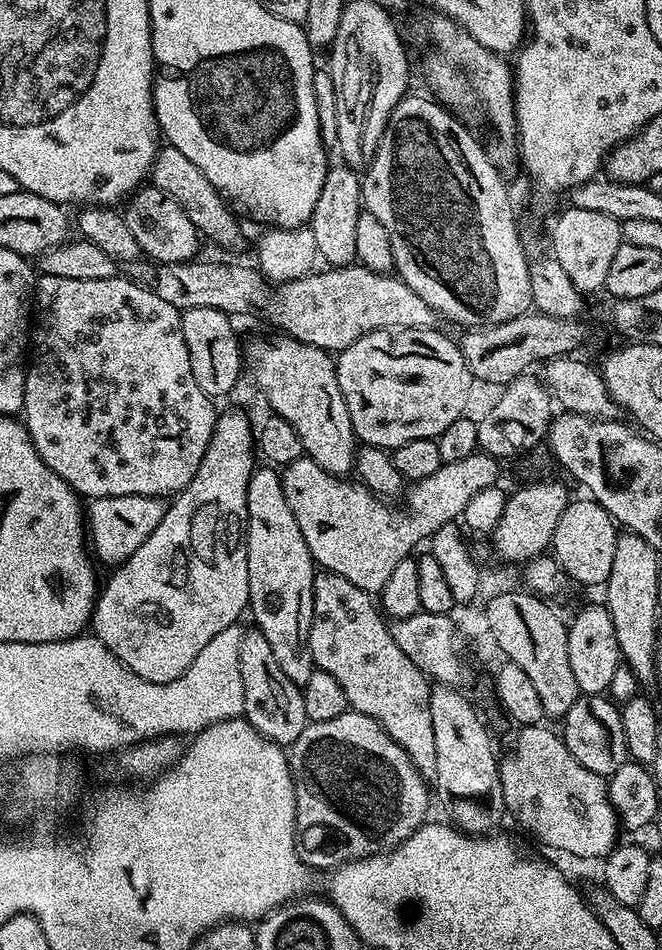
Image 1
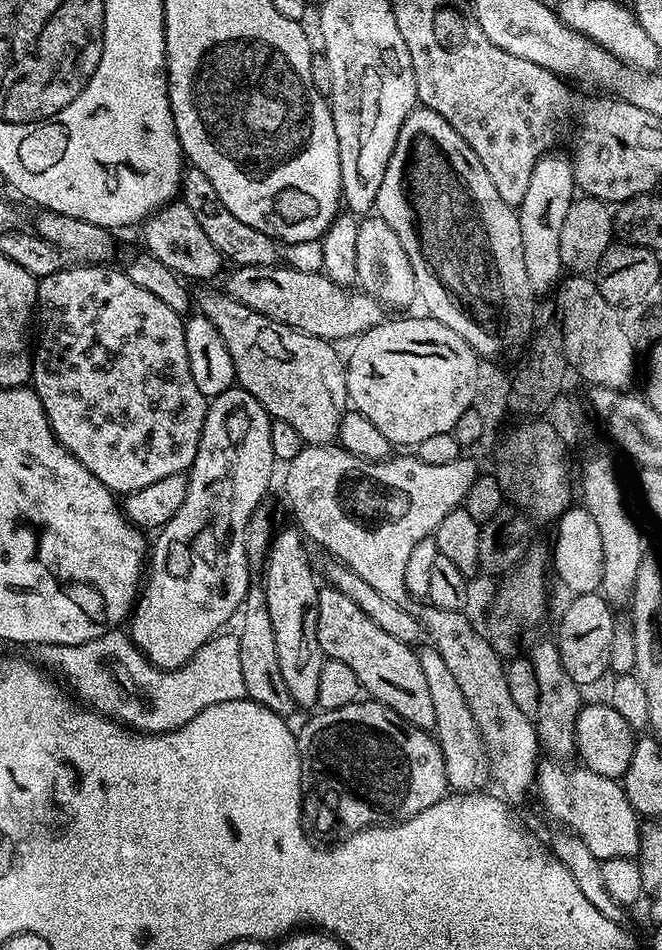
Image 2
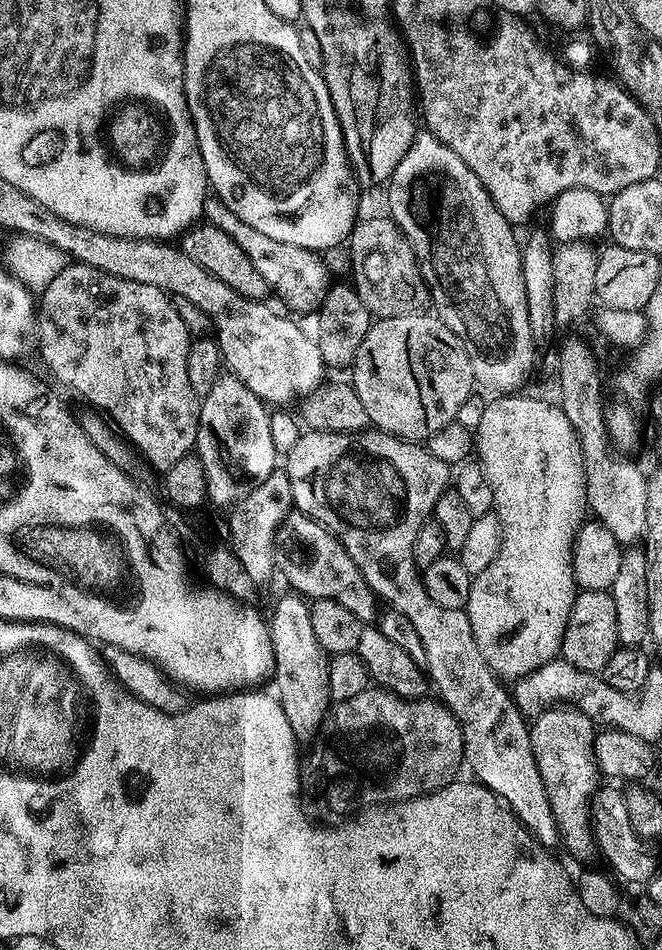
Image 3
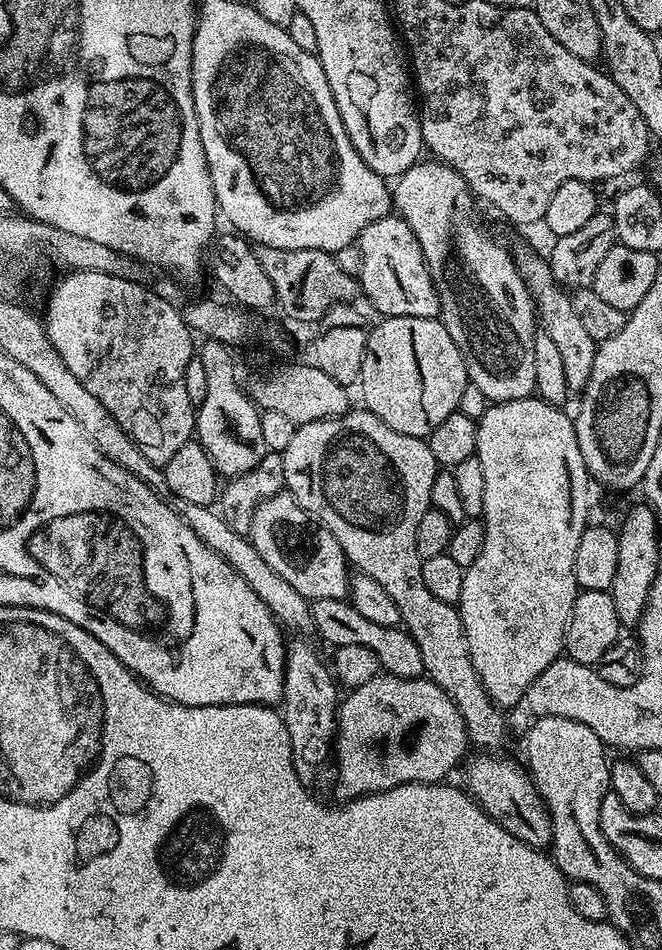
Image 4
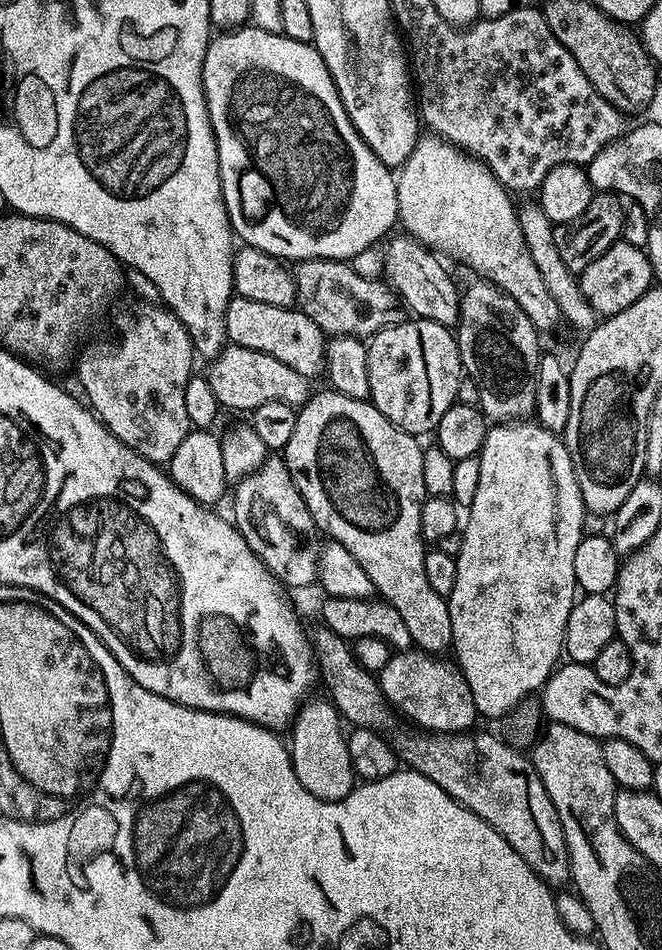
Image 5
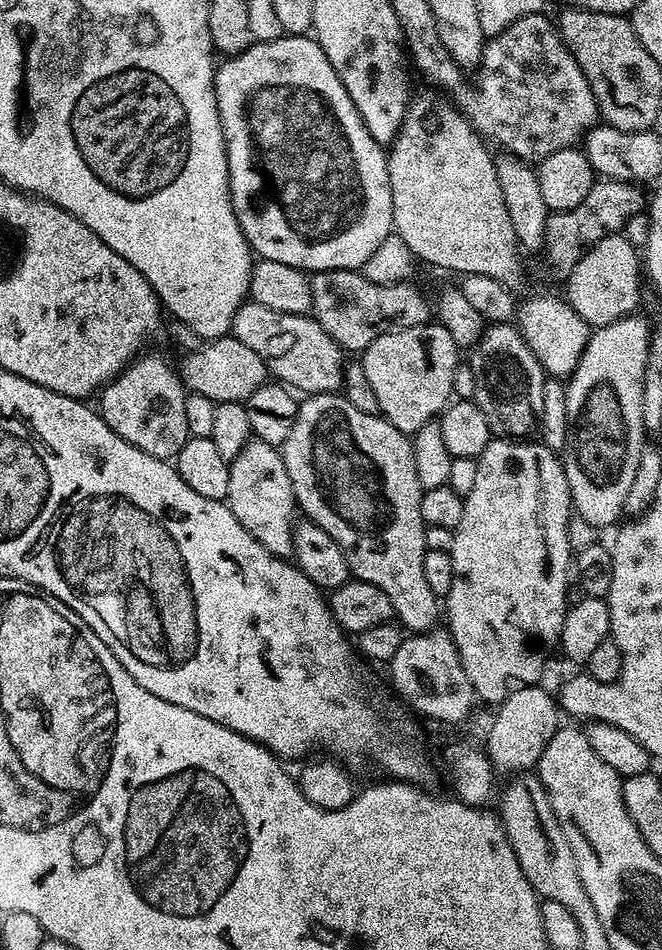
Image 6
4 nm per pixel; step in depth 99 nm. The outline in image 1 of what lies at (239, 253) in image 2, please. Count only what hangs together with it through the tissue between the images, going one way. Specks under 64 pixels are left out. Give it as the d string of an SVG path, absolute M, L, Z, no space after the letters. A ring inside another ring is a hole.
M165 143L156 153L150 180L155 188L170 194L170 198L174 198L174 202L178 202L182 210L186 210L190 222L194 222L201 237L208 239L209 236L214 243L221 244L224 248L232 248L239 242L240 224L236 221L237 213L229 207L220 191L210 182L210 178L206 178L206 174L202 174L202 170L198 170L198 166L194 166L194 162L190 162L190 158L182 154L182 150Z

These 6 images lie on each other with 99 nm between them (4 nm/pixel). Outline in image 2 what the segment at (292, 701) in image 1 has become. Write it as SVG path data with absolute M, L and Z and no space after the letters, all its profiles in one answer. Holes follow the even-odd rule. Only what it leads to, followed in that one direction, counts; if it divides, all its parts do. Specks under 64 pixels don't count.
M249 587L246 598L240 603L235 624L234 634L238 638L238 655L242 662L242 679L246 681L247 699L279 716L287 717L294 705L290 692L286 690L286 682L282 679L282 670L278 670L278 646L274 646L274 626L270 623L270 612L266 610L263 587Z

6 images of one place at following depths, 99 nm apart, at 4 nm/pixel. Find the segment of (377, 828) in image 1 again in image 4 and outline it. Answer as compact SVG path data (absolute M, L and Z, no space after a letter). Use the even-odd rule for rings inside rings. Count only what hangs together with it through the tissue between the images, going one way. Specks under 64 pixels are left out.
M381 674L370 678L366 686L351 689L347 696L348 700L341 699L338 704L334 741L337 801L357 800L359 796L385 792L403 784L438 784L447 781L456 763L458 768L465 759L464 751L470 748L468 725L455 702L433 680L407 680Z

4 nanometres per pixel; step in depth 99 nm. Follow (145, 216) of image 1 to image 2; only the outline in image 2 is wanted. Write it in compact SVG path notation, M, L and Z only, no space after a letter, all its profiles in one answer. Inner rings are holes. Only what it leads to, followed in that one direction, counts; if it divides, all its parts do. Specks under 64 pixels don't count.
M183 202L165 204L143 221L143 247L151 256L158 258L164 268L170 268L177 276L192 280L208 280L220 272L222 257L220 251L206 238L202 226L198 226L198 218L190 211L190 206Z

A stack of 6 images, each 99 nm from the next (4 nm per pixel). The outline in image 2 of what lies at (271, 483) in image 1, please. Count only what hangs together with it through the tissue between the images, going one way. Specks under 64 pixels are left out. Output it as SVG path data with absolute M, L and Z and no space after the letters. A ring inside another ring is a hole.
M284 528L281 532L279 529L271 537L268 555L262 565L262 587L266 596L266 610L270 612L270 623L274 626L274 646L278 646L278 670L282 670L286 690L290 692L293 705L299 709L316 704L318 674L322 674L326 657L320 651L316 637L318 583L312 577L312 570L304 556L305 541L301 533L292 528Z

